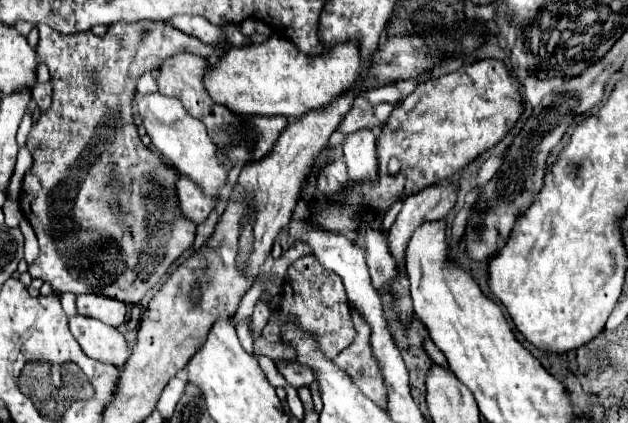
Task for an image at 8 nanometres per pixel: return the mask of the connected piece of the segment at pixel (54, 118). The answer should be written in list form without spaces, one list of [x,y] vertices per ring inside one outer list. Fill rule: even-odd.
[[[134,22],[130,26],[114,24],[108,26],[104,38],[98,38],[92,32],[60,34],[46,24],[36,24],[36,28],[40,32],[36,54],[50,68],[54,96],[50,108],[40,112],[26,140],[34,166],[22,180],[20,210],[32,224],[40,244],[40,256],[30,264],[28,272],[32,278],[48,282],[56,294],[92,292],[124,304],[136,304],[162,280],[174,260],[192,248],[196,226],[178,214],[178,198],[174,198],[176,172],[166,168],[160,156],[140,142],[138,130],[132,122],[136,96],[134,82],[142,72],[156,70],[170,54],[190,52],[210,60],[218,54],[218,48],[186,36],[180,30],[166,26],[166,22]],[[92,72],[98,76],[96,82],[90,78]],[[70,130],[74,130],[74,138],[66,138]],[[110,166],[114,166],[114,170],[122,174],[122,182],[126,182],[122,206],[126,206],[126,222],[130,222],[128,228],[114,226],[114,218],[106,214],[106,194],[100,194],[102,178],[106,178],[106,170],[110,170]]]

